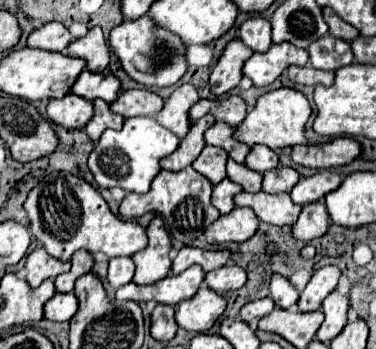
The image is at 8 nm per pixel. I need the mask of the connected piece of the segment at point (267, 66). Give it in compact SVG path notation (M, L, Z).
M281 43L281 45L271 45L269 51L265 53L253 53L245 65L243 65L243 75L247 75L255 87L265 87L271 85L287 67L299 65L305 67L309 61L309 53L303 49L297 49L295 45Z

